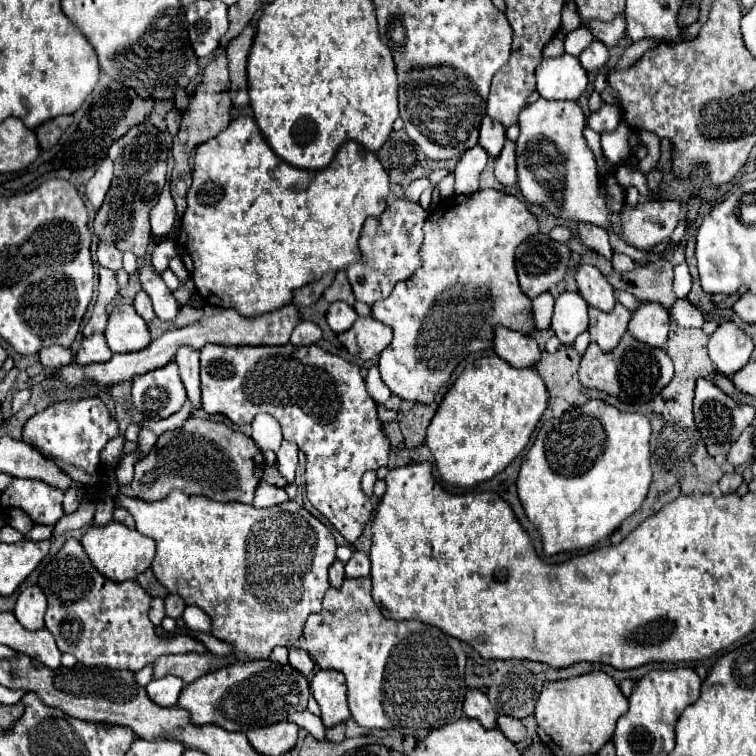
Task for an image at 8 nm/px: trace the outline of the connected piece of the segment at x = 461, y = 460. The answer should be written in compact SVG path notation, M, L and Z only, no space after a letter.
M490 355L468 365L442 399L426 431L440 479L452 487L474 487L504 471L528 445L544 409L548 391L536 369L514 369Z

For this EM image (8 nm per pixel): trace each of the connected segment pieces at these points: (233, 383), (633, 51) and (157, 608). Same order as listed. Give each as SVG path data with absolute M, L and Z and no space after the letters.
M206 345L200 351L202 409L228 417L234 425L250 423L258 413L270 413L278 419L286 441L294 441L306 455L306 491L316 511L320 511L334 529L354 543L372 515L372 501L362 493L360 479L368 469L380 469L388 463L390 439L378 415L376 401L366 391L360 367L318 345L280 345L280 347L224 347Z
M645 38L640 41L637 41L631 44L625 51L624 55L614 66L615 69L624 69L638 60L648 49L653 48L661 44L662 41L653 39L653 38Z
M156 597L154 601L152 601L152 609L150 609L150 621L154 623L154 625L160 625L160 621L166 617L166 613L164 613L164 599L162 597Z

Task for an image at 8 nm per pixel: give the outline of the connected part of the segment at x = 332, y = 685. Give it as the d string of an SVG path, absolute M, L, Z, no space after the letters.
M320 669L312 677L312 695L322 709L324 727L346 723L350 719L350 709L346 701L346 679L334 669Z

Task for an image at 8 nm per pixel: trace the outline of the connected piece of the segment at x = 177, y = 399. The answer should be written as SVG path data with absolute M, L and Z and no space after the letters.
M168 363L156 371L140 375L132 383L130 403L146 419L158 421L180 411L186 401L186 389L182 387L178 365Z

